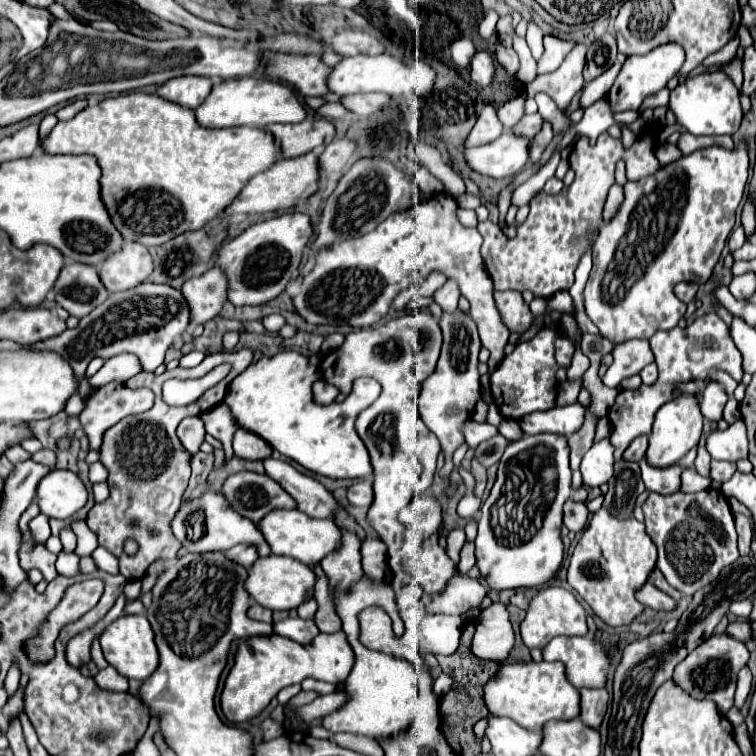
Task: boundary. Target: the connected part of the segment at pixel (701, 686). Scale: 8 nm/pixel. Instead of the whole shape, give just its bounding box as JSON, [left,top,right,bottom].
[674,634,750,714]

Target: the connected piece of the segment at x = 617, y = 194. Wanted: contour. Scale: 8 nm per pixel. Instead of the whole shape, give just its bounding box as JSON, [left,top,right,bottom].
[604,184,624,222]

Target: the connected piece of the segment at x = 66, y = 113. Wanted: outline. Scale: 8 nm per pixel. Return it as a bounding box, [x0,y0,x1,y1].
[56,100,88,121]

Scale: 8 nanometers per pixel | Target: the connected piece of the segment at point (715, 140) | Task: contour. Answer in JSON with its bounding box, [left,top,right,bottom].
[678,134,734,154]

